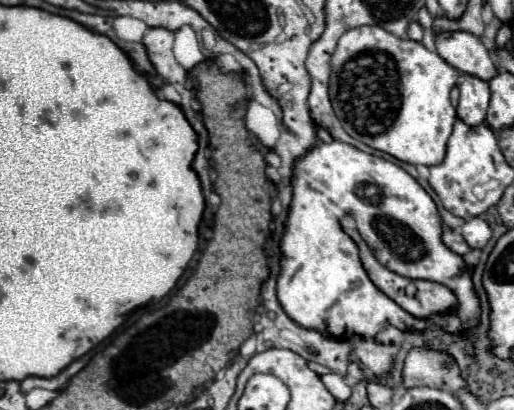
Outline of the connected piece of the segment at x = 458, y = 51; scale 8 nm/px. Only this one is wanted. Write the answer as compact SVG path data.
M452 32L436 36L438 54L454 66L458 72L476 76L484 82L492 80L498 74L496 64L490 58L490 52L480 42L480 38L470 36L468 32Z

